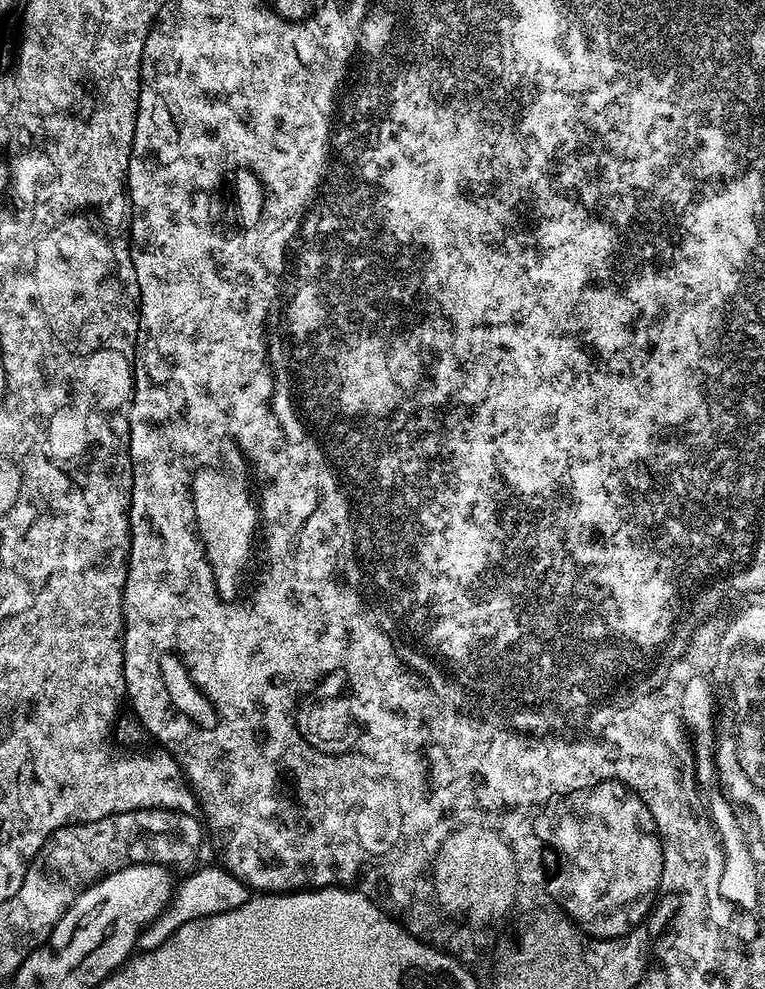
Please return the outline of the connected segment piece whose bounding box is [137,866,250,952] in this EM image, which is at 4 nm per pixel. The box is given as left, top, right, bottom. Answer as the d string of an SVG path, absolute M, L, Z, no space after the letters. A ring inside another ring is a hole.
M222 866L217 868L199 867L189 873L181 885L177 885L173 893L172 903L159 916L155 922L140 933L137 940L137 949L149 952L157 949L178 928L186 922L197 920L200 917L213 916L214 914L224 913L226 910L237 909L250 899L250 890L247 885L241 883L239 877L229 874L228 870Z

